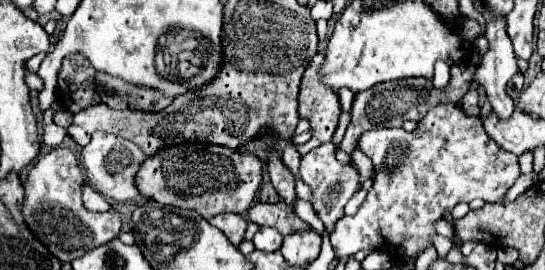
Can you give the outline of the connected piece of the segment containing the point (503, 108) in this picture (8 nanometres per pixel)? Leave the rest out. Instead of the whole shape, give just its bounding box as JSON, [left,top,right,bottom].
[473,19,518,117]

